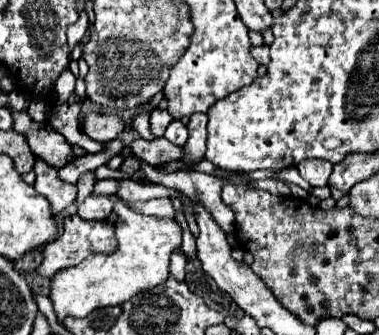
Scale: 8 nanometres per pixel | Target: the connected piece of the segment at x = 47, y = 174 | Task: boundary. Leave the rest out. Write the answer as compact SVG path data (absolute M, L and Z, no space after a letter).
M35 159L33 171L37 175L33 187L37 189L39 195L45 195L45 199L49 199L55 215L59 215L67 205L71 205L75 201L77 185L69 185L69 183L59 181L55 167L47 165L43 159Z

